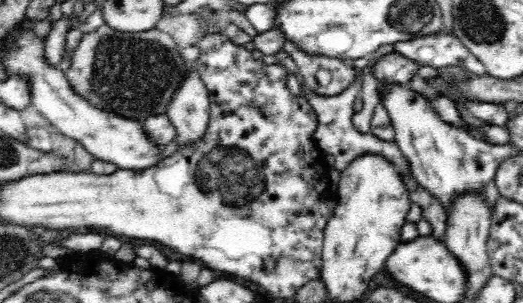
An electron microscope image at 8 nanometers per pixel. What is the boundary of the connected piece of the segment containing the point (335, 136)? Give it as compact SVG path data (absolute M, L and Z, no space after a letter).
M356 78L347 89L344 89L339 95L335 97L319 97L315 92L309 91L307 87L301 85L302 92L300 95L305 95L308 98L308 102L311 104L313 111L316 113L318 125L315 128L313 134L314 144L326 154L333 155L335 157L334 169L342 172L347 169L347 166L356 157L365 154L382 155L385 159L388 159L398 170L402 176L408 175L411 177L410 169L407 163L407 158L403 156L401 150L397 147L395 141L382 140L375 136L366 136L363 132L355 130L352 123L353 104L357 97L361 97L363 87L363 79Z

